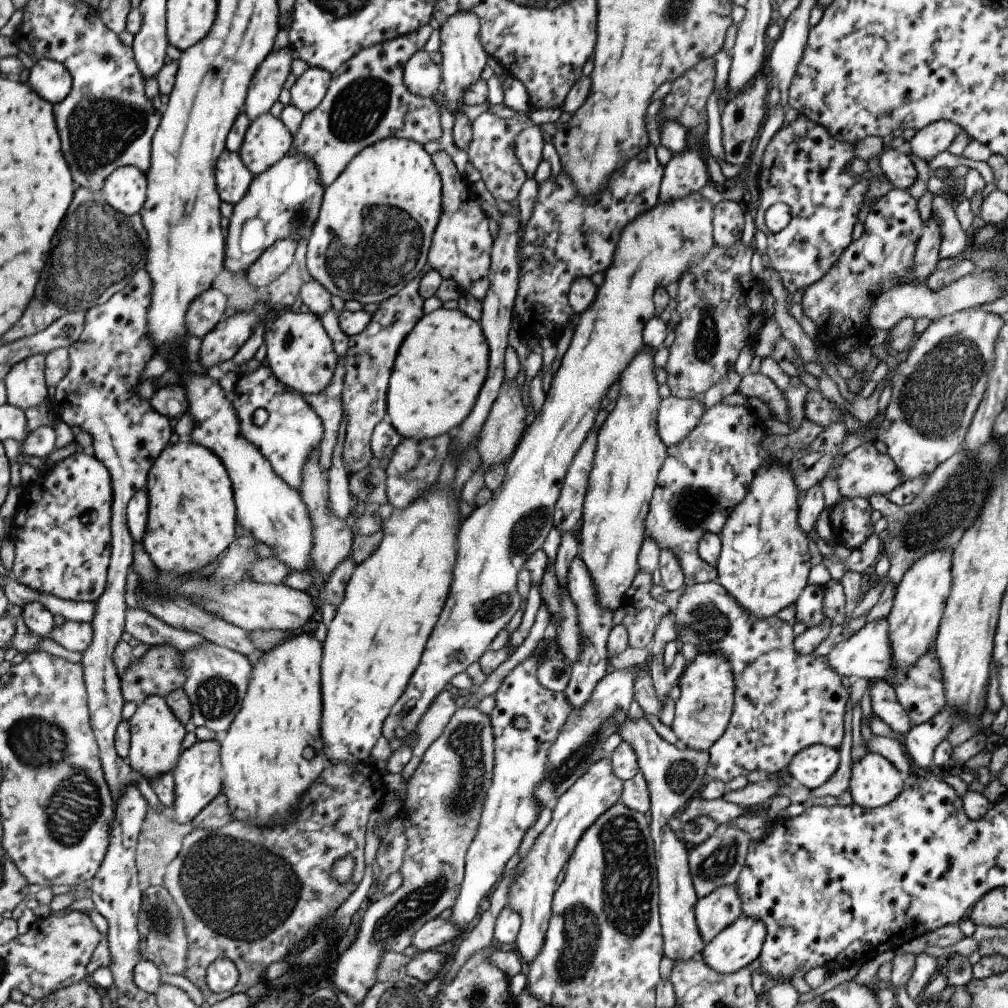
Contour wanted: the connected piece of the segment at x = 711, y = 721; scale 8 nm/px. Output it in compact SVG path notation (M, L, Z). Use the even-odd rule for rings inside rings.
M702 651L696 655L696 658L693 658L691 663L685 665L678 685L680 687L680 697L675 702L675 719L671 728L688 749L707 751L724 734L733 713L735 680L731 662L723 654Z

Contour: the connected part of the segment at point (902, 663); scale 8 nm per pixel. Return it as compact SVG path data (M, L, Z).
M952 549L928 551L908 567L901 581L895 586L893 606L887 621L895 669L904 674L937 638L940 621L951 591L952 553Z

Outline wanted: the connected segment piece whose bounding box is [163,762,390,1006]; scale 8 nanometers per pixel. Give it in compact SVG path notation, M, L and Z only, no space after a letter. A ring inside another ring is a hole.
M328 762L322 774L306 794L304 810L298 810L288 820L288 832L284 826L254 828L232 819L228 824L214 830L194 829L183 840L178 856L166 867L163 886L180 907L187 930L187 963L184 974L201 989L207 1006L226 1000L233 994L246 993L260 980L264 968L272 962L282 961L290 946L308 936L314 927L324 926L340 905L357 888L364 874L364 845L368 816L372 810L381 808L384 797L390 791L383 775L374 764ZM352 856L355 867L347 883L341 883L332 876L334 863ZM218 959L231 960L238 969L239 979L232 990L215 993L206 984L207 968Z

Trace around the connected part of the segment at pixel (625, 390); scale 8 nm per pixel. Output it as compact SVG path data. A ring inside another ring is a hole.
M644 346L626 367L624 374L621 374L621 390L615 405L618 408L615 407L608 414L608 418L600 427L593 467L583 502L578 554L590 573L601 607L612 612L625 604L625 594L629 592L632 581L640 570L637 558L646 537L645 518L649 513L649 502L657 485L658 473L667 457L667 446L662 442L656 424L658 407L662 399L658 394L660 385L654 375L653 356L651 350Z

